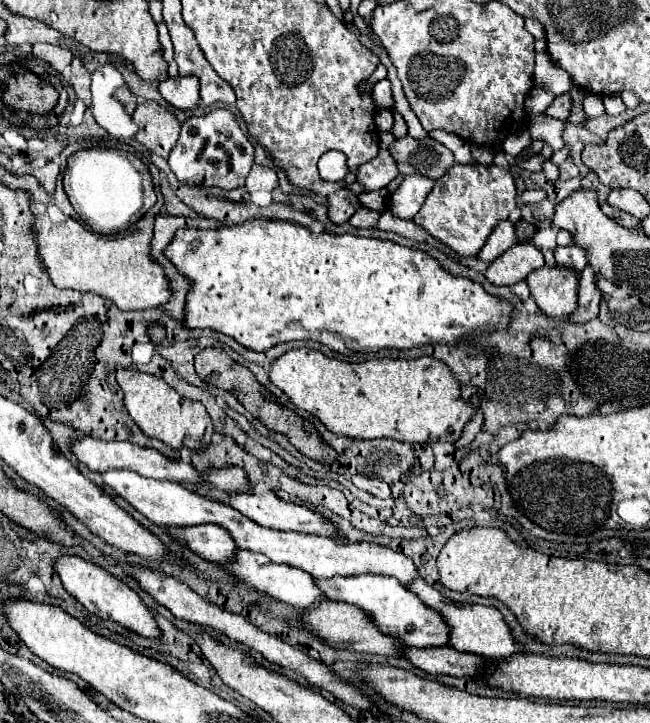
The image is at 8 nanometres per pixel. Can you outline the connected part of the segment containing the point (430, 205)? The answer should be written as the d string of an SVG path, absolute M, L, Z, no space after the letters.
M456 163L434 181L434 189L426 197L420 211L412 217L412 221L458 255L468 257L480 251L480 245L484 245L492 229L500 221L508 219L516 207L516 187L510 171L494 165L468 167Z

